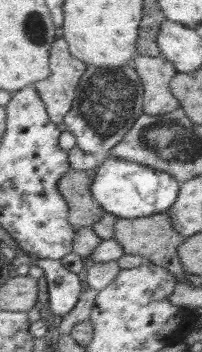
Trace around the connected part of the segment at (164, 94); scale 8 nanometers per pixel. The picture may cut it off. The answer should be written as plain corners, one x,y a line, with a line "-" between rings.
136,54
130,62
142,81
146,115
157,116
180,108
178,99
169,87
170,79
177,73
172,62
163,56
153,57

